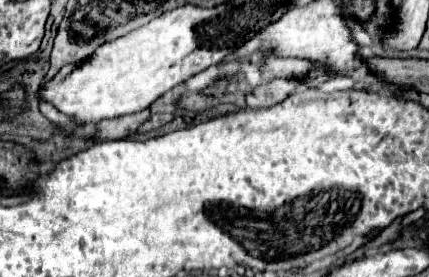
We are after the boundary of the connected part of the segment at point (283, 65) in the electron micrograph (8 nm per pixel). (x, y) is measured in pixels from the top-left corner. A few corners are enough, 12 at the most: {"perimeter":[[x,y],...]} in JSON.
{"perimeter":[[273,58],[261,64],[277,78],[301,78],[309,60]]}

